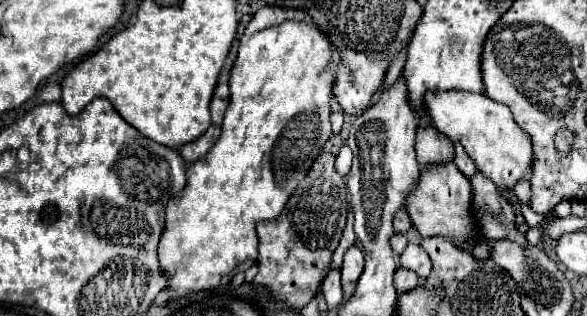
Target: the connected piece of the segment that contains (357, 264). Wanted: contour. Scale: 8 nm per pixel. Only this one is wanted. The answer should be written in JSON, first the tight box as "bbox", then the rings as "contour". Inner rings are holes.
{"bbox":[343,244,365,300],"contour":[[[355,244],[345,252],[345,262],[343,262],[343,292],[345,292],[345,300],[349,300],[355,294],[355,286],[359,276],[363,274],[365,268],[365,252],[361,248],[357,248]]]}

